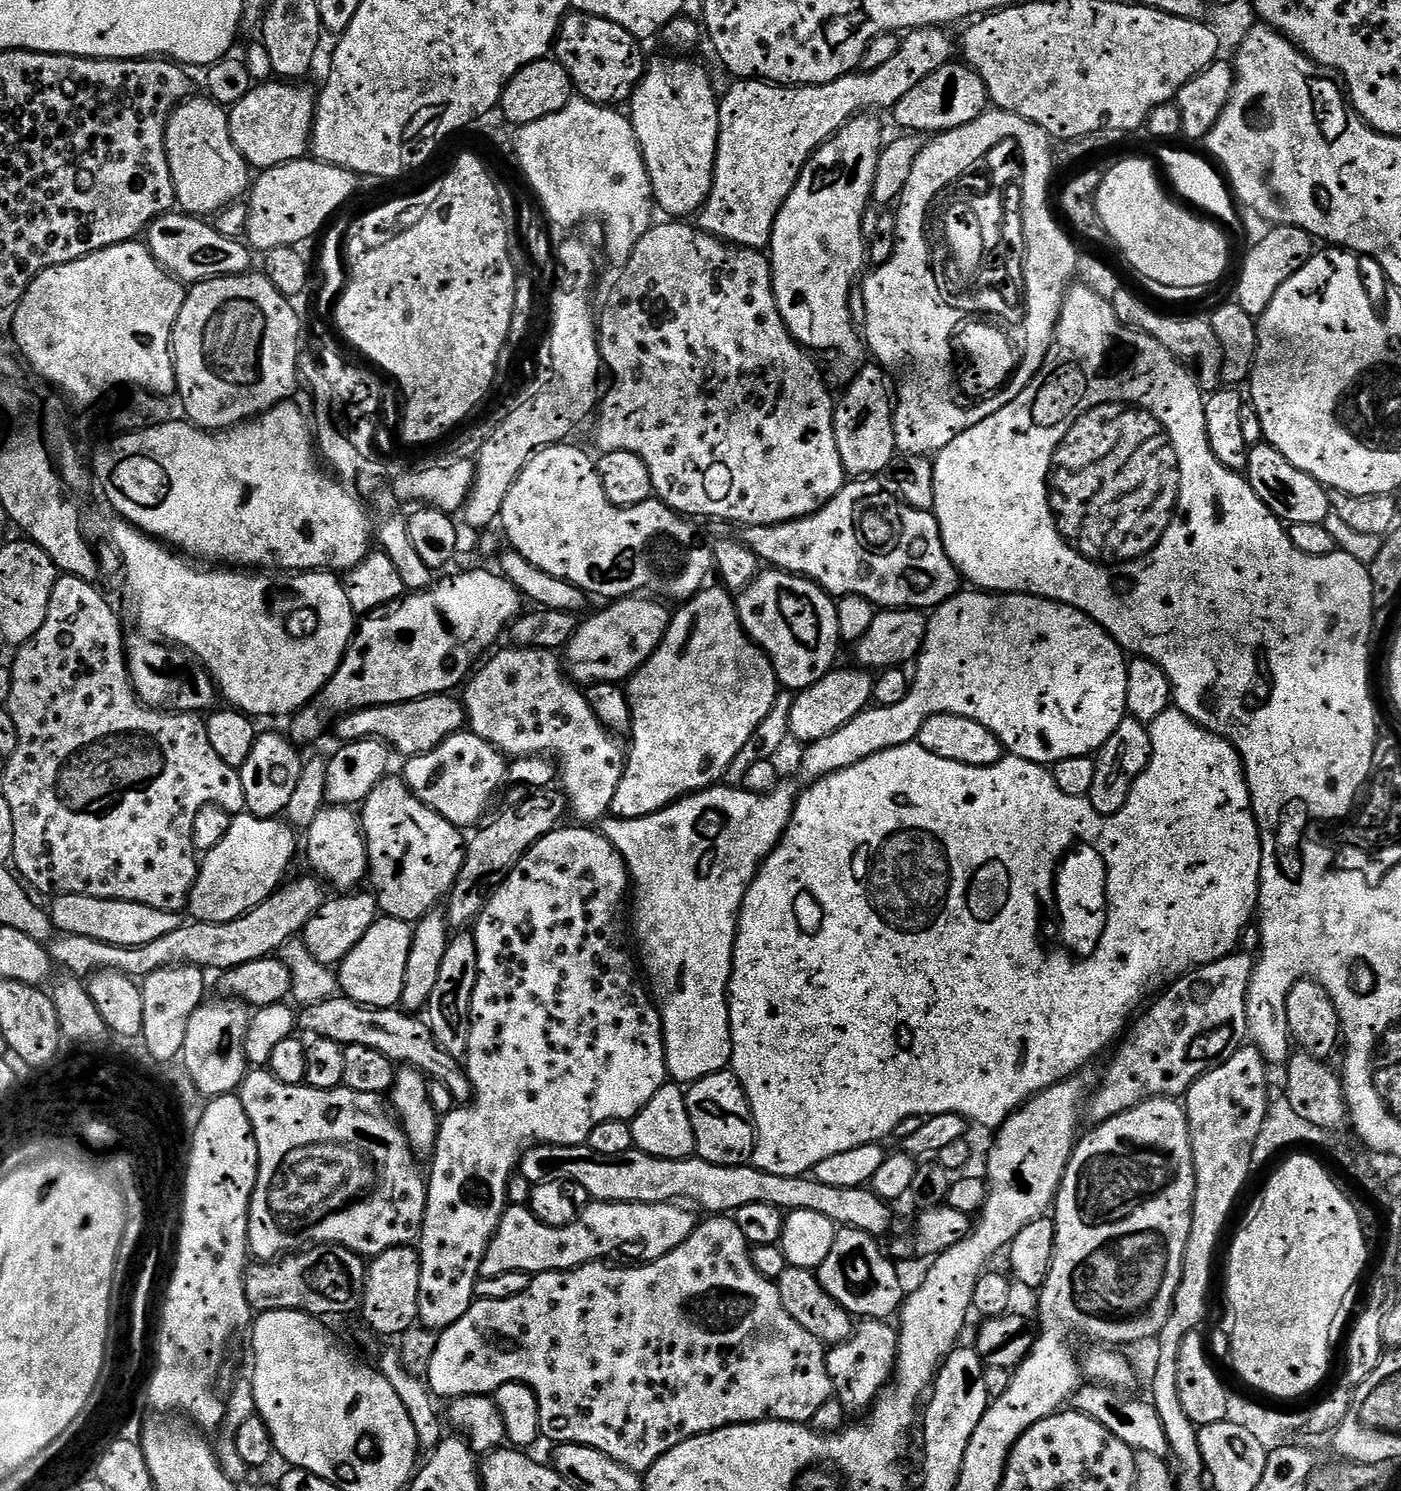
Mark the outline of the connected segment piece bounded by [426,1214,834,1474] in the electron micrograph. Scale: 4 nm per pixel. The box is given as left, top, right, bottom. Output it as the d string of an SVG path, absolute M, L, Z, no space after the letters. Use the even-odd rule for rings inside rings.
M724 1214L713 1215L711 1218L708 1218L705 1224L704 1221L697 1223L696 1229L692 1231L690 1236L679 1244L677 1248L670 1250L670 1254L666 1254L657 1260L640 1262L632 1266L636 1268L607 1268L606 1265L607 1263L604 1262L593 1262L591 1264L583 1264L580 1268L574 1268L571 1272L542 1272L533 1275L528 1289L514 1298L506 1298L505 1300L476 1300L473 1302L470 1310L466 1310L466 1314L462 1314L462 1318L458 1318L458 1322L454 1322L449 1328L445 1328L439 1333L437 1349L434 1350L433 1357L430 1360L426 1377L429 1389L437 1397L448 1396L447 1398L455 1398L457 1396L487 1396L495 1394L504 1384L527 1384L528 1387L534 1390L534 1394L538 1398L540 1434L545 1441L547 1439L552 1440L551 1443L553 1445L581 1444L582 1446L590 1446L594 1450L602 1450L602 1454L614 1458L619 1464L624 1464L641 1474L647 1473L648 1467L662 1454L674 1450L674 1446L678 1446L695 1436L701 1436L707 1432L717 1432L719 1428L728 1428L731 1424L755 1424L762 1420L788 1420L792 1424L811 1422L814 1414L818 1414L818 1406L822 1406L822 1402L833 1399L832 1379L826 1370L825 1345L818 1338L814 1338L814 1334L810 1334L810 1330L798 1326L798 1322L794 1322L794 1318L790 1318L790 1313L786 1310L786 1306L782 1306L782 1298L778 1294L775 1283L767 1280L762 1274L758 1274L758 1270L754 1270L750 1255L750 1245L745 1240L742 1230L738 1230L735 1219L729 1218Z

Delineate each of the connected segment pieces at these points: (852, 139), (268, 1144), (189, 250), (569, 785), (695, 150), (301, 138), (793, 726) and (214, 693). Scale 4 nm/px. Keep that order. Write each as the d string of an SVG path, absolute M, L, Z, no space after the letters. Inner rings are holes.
M872 114L856 116L808 159L772 231L772 293L782 314L782 322L796 343L810 350L812 360L824 374L824 383L832 390L847 388L866 363L866 344L861 329L851 318L850 298L857 287L858 277L865 271L866 239L863 236L862 218L872 200L874 174L878 170L880 153L884 147L882 123L874 117Z
M270 1070L249 1071L240 1084L238 1095L246 1110L246 1118L250 1118L254 1138L258 1142L258 1178L248 1215L248 1251L257 1261L271 1262L318 1244L341 1244L343 1248L348 1248L351 1252L371 1258L382 1254L382 1250L397 1248L399 1244L412 1246L419 1241L420 1231L424 1228L424 1211L428 1205L426 1176L425 1173L420 1173L420 1168L416 1165L417 1157L404 1136L404 1129L390 1115L385 1101L383 1104L380 1096L362 1094L343 1086L330 1090L318 1090L308 1087L305 1083L287 1084L278 1079Z
M183 210L167 212L149 224L146 243L153 258L181 282L215 280L217 276L243 276L251 269L248 267L252 264L253 253L247 243L218 234L207 219L189 216Z
M508 646L505 652L491 656L475 669L474 675L463 685L462 703L467 727L508 758L557 756L560 759L558 784L571 815L573 812L580 819L577 821L584 826L592 826L605 819L611 813L614 794L624 773L626 752L621 741L598 722L588 704L587 695L570 679L561 657L555 651Z
M670 58L674 60L664 60L661 64L647 65L644 77L641 78L639 86L636 87L636 91L632 94L630 101L630 119L634 130L636 131L636 137L640 143L640 149L644 155L644 161L646 162L646 170L648 171L648 177L652 183L652 198L664 212L669 212L669 217L672 218L688 218L688 215L699 213L700 209L704 207L704 203L708 201L708 195L712 192L712 175L716 169L716 147L718 146L718 134L720 133L720 106L718 103L718 93L712 88L712 78L709 69L704 69L700 64L691 64L688 58Z
M260 82L248 91L242 102L231 105L228 125L232 141L253 169L282 166L309 155L318 96L302 85L300 82Z
M859 666L851 667L837 667L824 675L818 682L811 684L809 688L803 689L793 699L788 726L793 741L801 740L801 745L804 746L818 742L822 738L834 734L834 730L838 730L846 722L850 722L873 703L871 693L873 673Z
M144 634L135 635L129 635L126 640L128 673L136 695L147 708L204 714L217 707L218 689L203 664L175 646L157 642Z

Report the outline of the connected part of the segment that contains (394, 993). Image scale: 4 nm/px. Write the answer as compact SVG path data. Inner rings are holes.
M385 915L377 918L374 926L362 938L362 942L358 942L358 946L354 946L354 950L350 950L350 954L346 954L346 958L338 966L339 991L347 999L353 1000L356 1004L365 1004L367 1008L397 1007L400 1004L404 983L406 982L406 964L410 958L413 931L413 925L406 923L404 920L390 918Z

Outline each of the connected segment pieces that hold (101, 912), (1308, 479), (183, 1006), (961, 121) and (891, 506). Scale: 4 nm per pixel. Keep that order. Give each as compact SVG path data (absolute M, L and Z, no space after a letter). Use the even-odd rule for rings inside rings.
M82 894L68 896L57 895L50 907L53 924L61 933L82 938L94 938L98 942L106 942L123 948L133 948L155 942L162 934L170 934L170 930L178 930L185 917L179 912L154 910L150 906L142 906L125 900L107 900L106 898L90 898Z
M1267 442L1253 444L1248 450L1248 467L1246 469L1248 485L1262 498L1262 502L1270 509L1285 525L1297 524L1298 522L1324 523L1329 514L1328 494L1329 489L1319 484L1310 474L1298 470L1274 446Z
M175 964L173 968L163 968L158 970L154 974L143 977L142 980L142 1022L144 1023L144 1031L142 1035L146 1040L146 1046L148 1047L149 1057L154 1061L157 1060L157 1065L163 1066L164 1064L170 1062L170 1058L174 1058L183 1050L183 1043L186 1039L186 1026L190 1023L190 1016L194 1014L196 1010L200 1008L202 1004L205 1003L206 997L204 997L204 976L206 976L205 969L195 968L193 964Z
M953 62L943 64L934 70L934 74L922 78L906 98L899 100L894 109L894 120L912 134L939 134L974 122L989 104L988 91L979 74L963 62Z
M856 478L845 483L843 490L829 504L801 520L770 526L750 524L741 527L739 532L740 543L745 544L765 565L813 580L833 598L861 596L884 610L935 610L962 588L962 577L946 554L935 515L905 504L899 496L884 490L876 478Z

